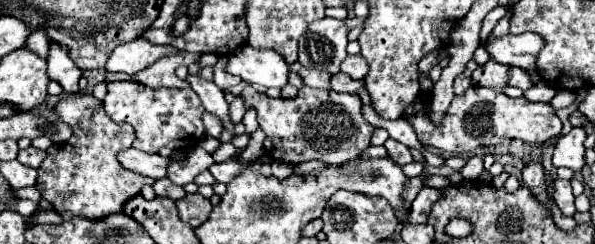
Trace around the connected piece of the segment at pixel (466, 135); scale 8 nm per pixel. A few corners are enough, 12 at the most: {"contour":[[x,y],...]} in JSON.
{"contour":[[470,86],[440,126],[430,92],[406,106],[420,144],[450,154],[518,138],[562,122],[550,104]]}

